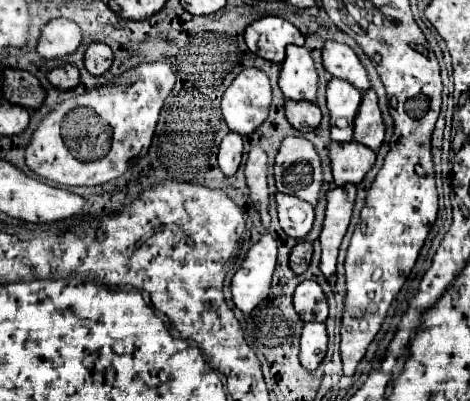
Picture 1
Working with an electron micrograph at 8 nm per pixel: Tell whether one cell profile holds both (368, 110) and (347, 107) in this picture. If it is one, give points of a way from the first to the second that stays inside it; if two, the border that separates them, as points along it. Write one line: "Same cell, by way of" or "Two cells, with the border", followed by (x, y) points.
Two cells, with the border (354, 140), (354, 120), (357, 111), (359, 110), (359, 105), (362, 99), (362, 92)

